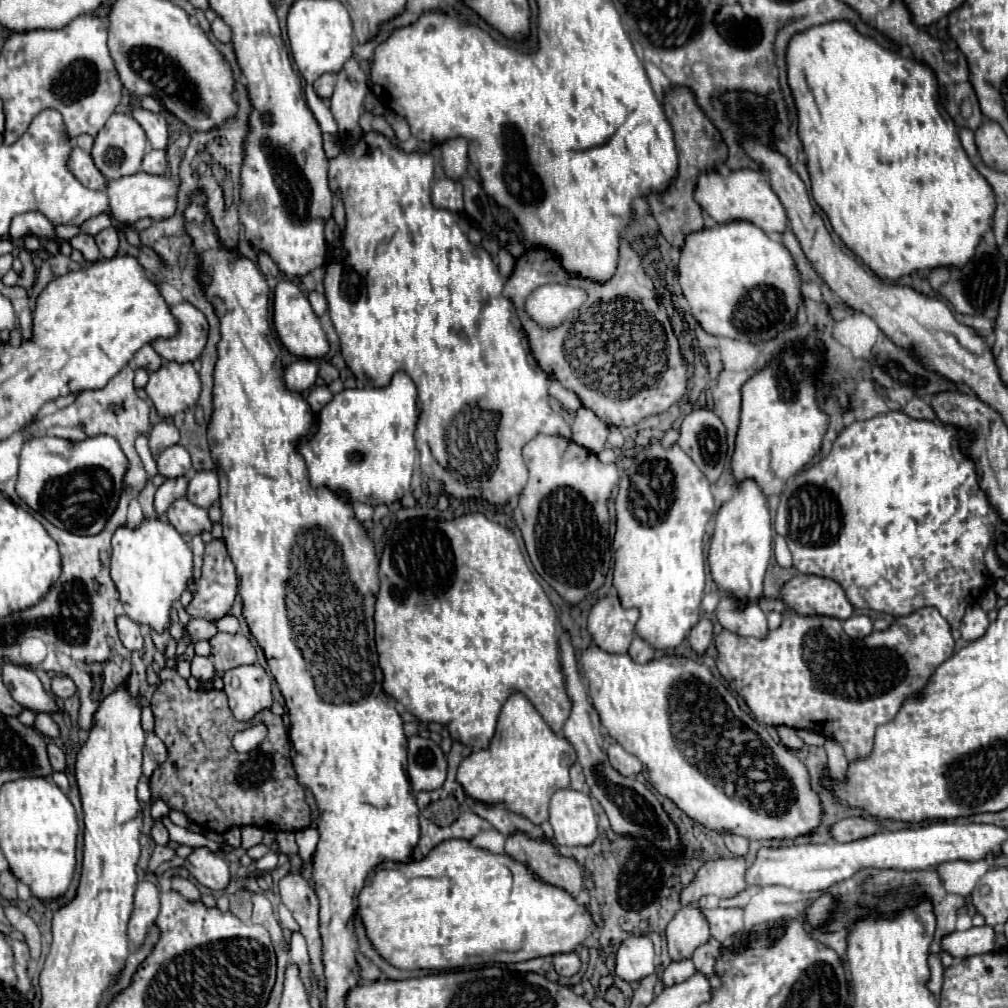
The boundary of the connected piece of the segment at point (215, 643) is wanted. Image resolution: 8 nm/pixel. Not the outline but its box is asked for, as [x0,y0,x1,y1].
[211,632,257,672]

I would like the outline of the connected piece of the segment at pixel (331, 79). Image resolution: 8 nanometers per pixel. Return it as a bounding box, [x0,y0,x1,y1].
[313,72,337,98]

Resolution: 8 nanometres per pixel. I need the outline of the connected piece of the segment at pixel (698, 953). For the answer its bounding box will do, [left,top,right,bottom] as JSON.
[693,940,721,982]

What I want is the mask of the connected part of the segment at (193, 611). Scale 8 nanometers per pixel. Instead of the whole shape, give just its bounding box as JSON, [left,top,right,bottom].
[185,538,237,622]

